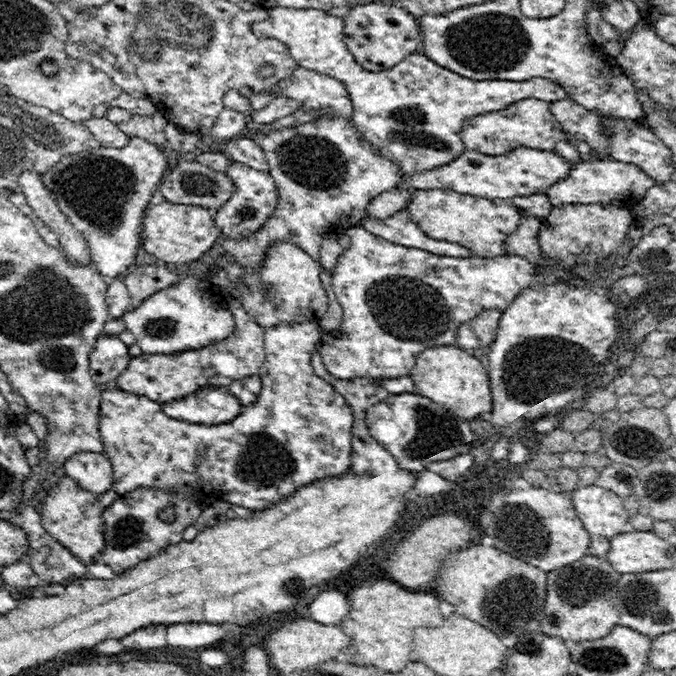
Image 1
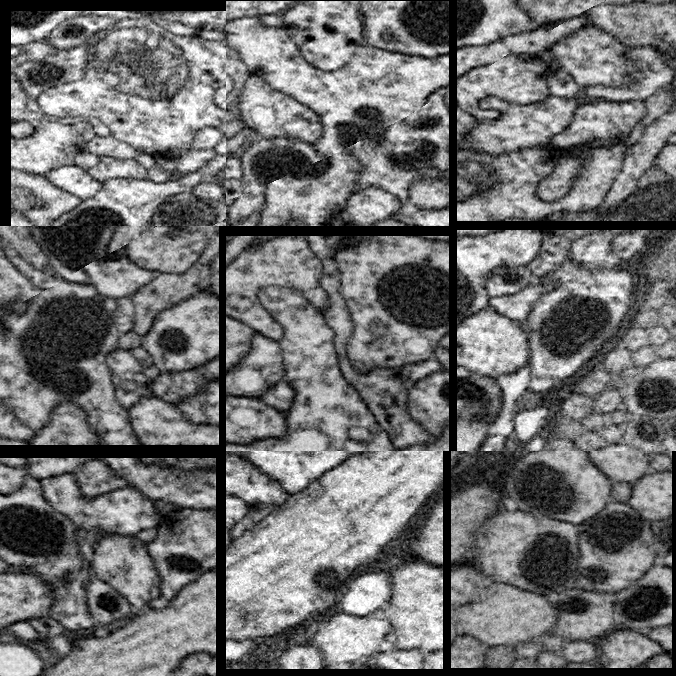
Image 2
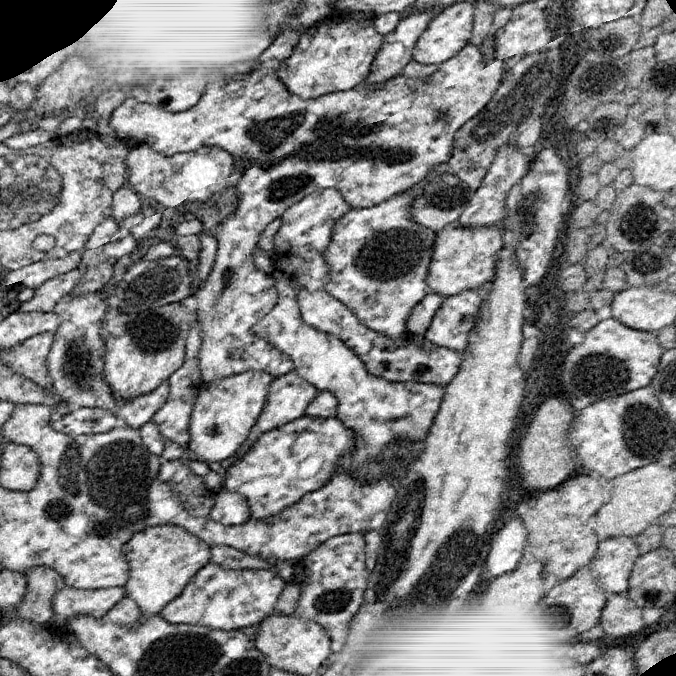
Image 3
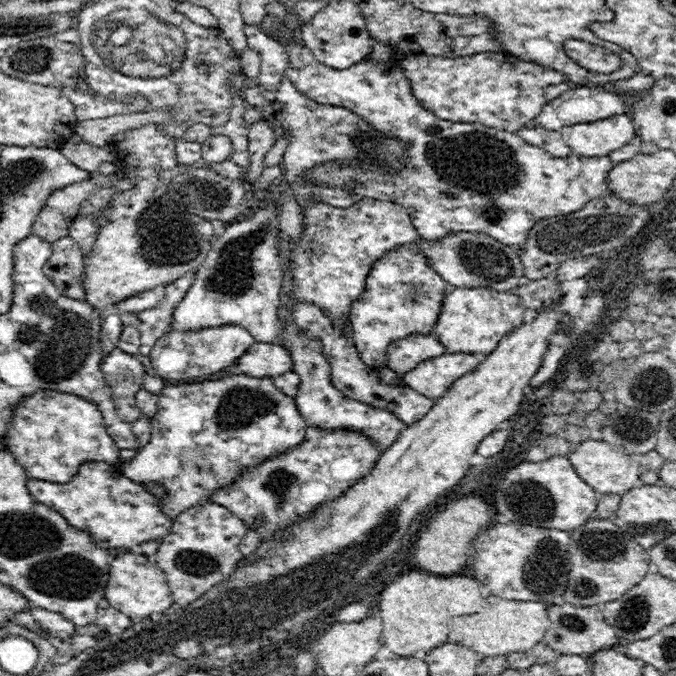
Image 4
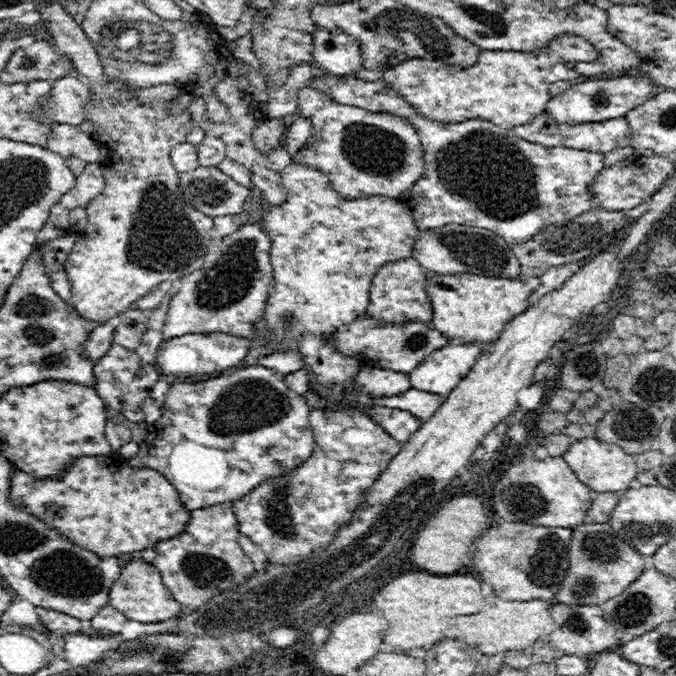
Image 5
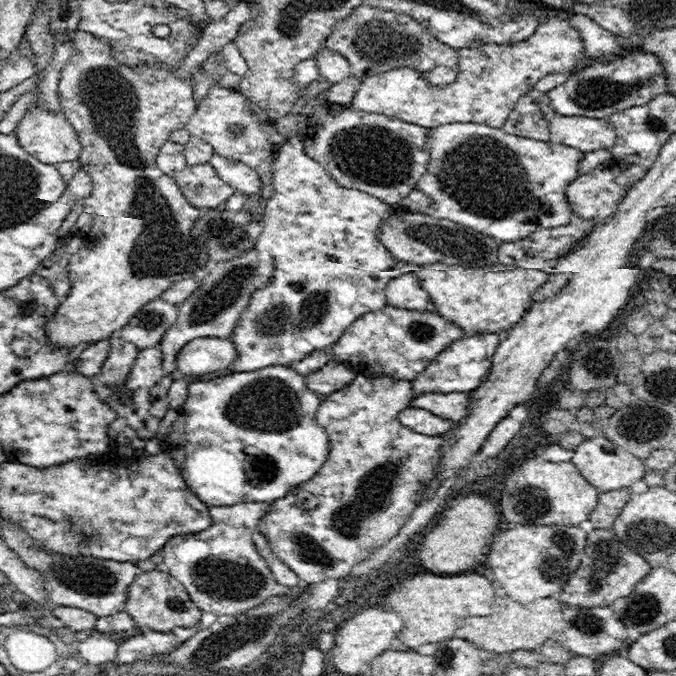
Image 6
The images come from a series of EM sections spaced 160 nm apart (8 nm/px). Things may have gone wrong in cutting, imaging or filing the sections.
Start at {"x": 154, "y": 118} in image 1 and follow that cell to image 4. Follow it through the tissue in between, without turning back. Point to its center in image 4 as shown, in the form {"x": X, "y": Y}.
{"x": 89, "y": 158}

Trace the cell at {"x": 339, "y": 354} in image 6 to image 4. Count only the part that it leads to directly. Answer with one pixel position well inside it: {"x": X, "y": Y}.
{"x": 406, "y": 354}

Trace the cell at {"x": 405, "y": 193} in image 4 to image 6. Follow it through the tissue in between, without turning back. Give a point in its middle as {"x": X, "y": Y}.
{"x": 505, "y": 186}

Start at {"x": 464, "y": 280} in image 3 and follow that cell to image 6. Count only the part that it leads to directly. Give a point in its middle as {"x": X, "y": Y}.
{"x": 481, "y": 301}

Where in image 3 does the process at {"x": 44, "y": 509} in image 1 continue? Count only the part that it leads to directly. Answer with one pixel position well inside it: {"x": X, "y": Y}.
{"x": 289, "y": 642}

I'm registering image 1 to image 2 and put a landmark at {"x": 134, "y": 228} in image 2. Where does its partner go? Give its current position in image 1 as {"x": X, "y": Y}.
{"x": 160, "y": 206}

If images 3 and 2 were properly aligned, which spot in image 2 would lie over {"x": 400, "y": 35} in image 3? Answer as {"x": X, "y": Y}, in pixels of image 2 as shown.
{"x": 571, "y": 100}

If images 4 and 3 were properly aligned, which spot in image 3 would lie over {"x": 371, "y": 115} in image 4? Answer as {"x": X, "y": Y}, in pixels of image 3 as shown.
{"x": 244, "y": 134}

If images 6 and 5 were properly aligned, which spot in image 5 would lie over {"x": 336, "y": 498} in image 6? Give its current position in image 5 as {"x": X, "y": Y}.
{"x": 326, "y": 497}

